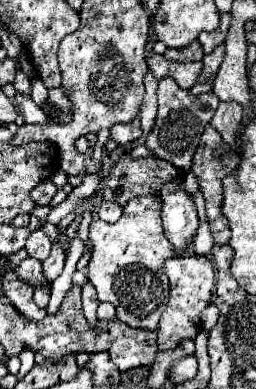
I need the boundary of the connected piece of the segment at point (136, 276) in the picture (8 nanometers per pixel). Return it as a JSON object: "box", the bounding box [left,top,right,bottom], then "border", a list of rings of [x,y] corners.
{"box":[87,195,195,331],"border":[[[149,195],[131,199],[123,207],[121,219],[115,223],[105,223],[101,219],[95,219],[89,227],[89,239],[93,243],[93,251],[91,251],[93,257],[87,265],[87,277],[95,285],[99,301],[113,303],[117,309],[117,317],[123,323],[127,323],[129,327],[155,331],[157,323],[167,307],[167,299],[169,299],[169,279],[167,279],[167,273],[163,271],[163,265],[169,257],[193,257],[195,255],[193,243],[189,243],[189,247],[183,251],[175,251],[171,247],[171,243],[163,235],[163,227],[161,227],[161,199],[149,197]]]}

